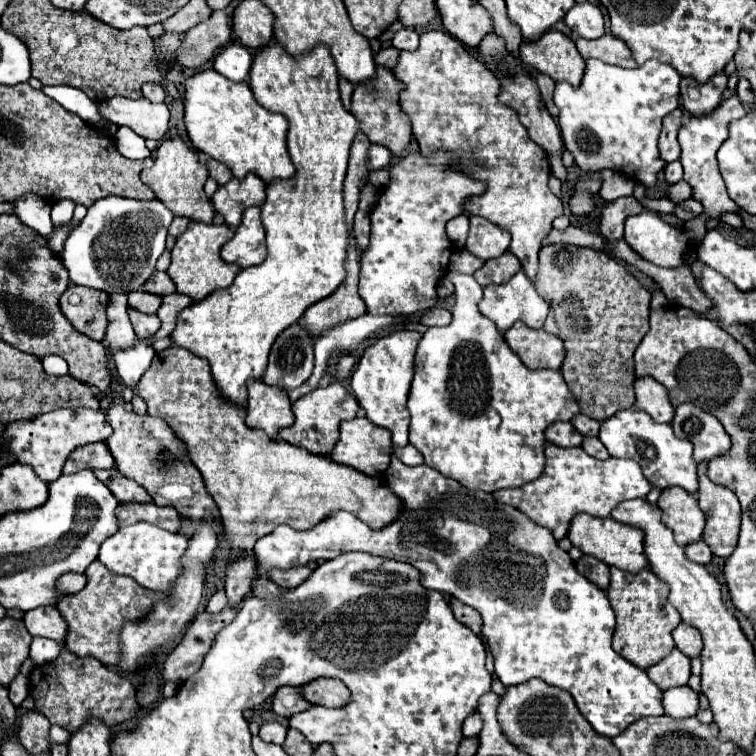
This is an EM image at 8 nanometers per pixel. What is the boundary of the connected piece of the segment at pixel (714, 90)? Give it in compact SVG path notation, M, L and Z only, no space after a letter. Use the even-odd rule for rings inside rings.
M719 73L713 75L711 81L705 85L695 83L695 79L681 79L681 101L683 109L691 117L711 115L723 101L723 91L727 87L727 75Z

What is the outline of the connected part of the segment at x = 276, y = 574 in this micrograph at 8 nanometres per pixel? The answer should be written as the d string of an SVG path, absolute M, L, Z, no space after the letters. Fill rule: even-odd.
M305 565L305 567L293 567L291 571L271 571L271 579L275 583L279 583L281 587L293 589L293 587L301 585L303 581L307 581L311 573L313 573L313 569Z

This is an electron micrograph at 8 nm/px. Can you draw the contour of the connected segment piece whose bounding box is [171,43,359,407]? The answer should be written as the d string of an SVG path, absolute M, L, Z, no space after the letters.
M277 43L263 47L255 55L249 75L249 87L261 107L287 117L287 147L297 173L289 181L273 181L267 185L267 199L261 207L261 221L267 231L265 261L261 265L241 269L231 287L213 291L203 301L183 309L177 317L175 331L171 333L175 345L185 347L193 355L209 361L219 395L235 407L247 405L247 381L261 379L261 375L265 373L267 355L277 335L297 323L309 305L329 297L347 279L345 261L349 231L343 211L343 179L347 171L351 141L359 129L359 121L341 105L337 89L339 75L329 55L331 53L325 45L317 45L313 51L301 57L291 57Z

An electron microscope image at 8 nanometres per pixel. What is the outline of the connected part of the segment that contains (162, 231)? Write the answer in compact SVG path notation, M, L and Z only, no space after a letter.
M117 195L95 201L85 219L69 231L59 253L75 285L107 291L127 293L137 291L155 271L155 261L165 249L167 225L173 213L159 201L135 201Z

